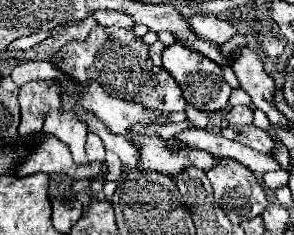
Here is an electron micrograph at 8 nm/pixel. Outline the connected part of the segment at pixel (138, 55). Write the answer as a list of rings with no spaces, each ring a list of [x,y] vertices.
[[[96,26],[96,30],[90,32],[88,40],[66,44],[52,62],[76,82],[98,82],[108,94],[146,104],[154,112],[186,112],[182,90],[178,90],[178,84],[164,68],[154,66],[148,56],[148,46],[138,42],[132,30]]]

